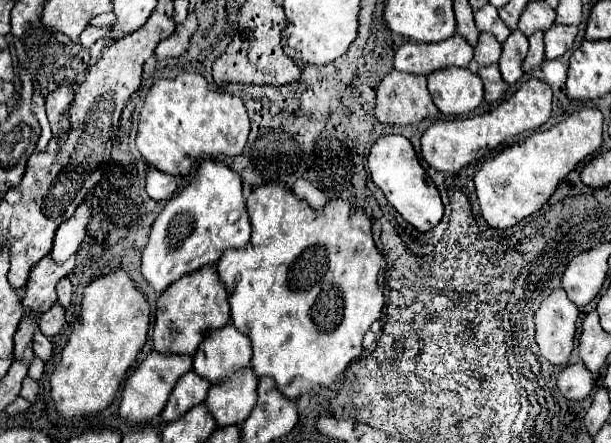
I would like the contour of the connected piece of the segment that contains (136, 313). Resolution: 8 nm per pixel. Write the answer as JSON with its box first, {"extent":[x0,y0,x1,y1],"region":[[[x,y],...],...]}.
{"extent":[49,269,149,419],"region":[[[123,269],[89,283],[83,291],[81,315],[69,337],[69,343],[65,345],[61,353],[61,361],[57,363],[49,381],[51,397],[53,397],[57,413],[63,419],[73,419],[73,417],[85,417],[85,415],[93,415],[107,409],[119,391],[121,379],[125,377],[127,369],[135,363],[141,347],[145,345],[147,329],[149,329],[149,305]]]}

